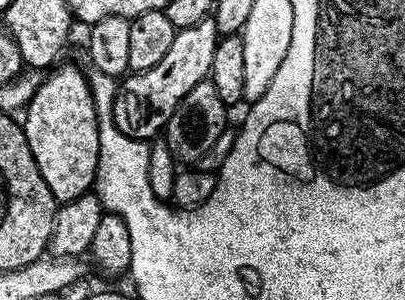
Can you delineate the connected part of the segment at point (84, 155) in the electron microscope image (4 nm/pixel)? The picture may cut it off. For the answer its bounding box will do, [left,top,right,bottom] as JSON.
[23,64,99,202]

